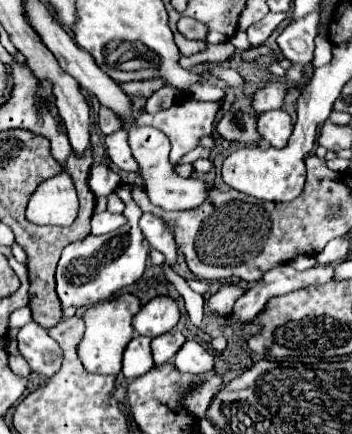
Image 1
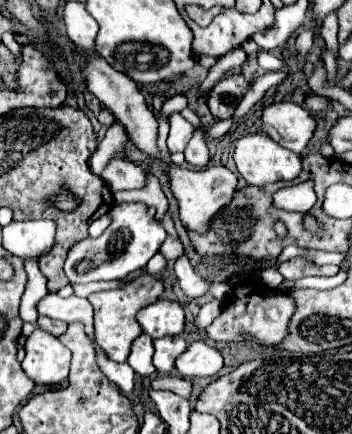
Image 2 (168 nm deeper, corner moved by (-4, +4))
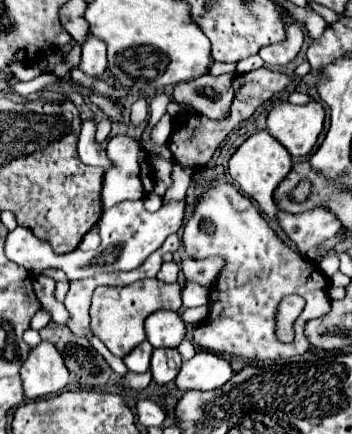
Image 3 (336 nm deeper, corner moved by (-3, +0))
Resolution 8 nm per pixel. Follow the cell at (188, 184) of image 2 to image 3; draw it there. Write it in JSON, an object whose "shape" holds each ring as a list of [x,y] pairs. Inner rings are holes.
{"shape":[[[214,182],[196,202],[194,214],[188,218],[182,234],[182,244],[188,256],[192,258],[208,258],[214,254],[220,254],[226,258],[226,268],[222,270],[220,278],[216,280],[212,294],[210,294],[210,316],[194,328],[194,342],[210,352],[226,352],[232,356],[242,356],[250,360],[282,360],[292,358],[298,354],[304,354],[312,350],[304,336],[304,324],[310,318],[322,316],[330,308],[330,296],[328,296],[328,282],[318,272],[318,266],[312,262],[304,262],[292,248],[284,246],[284,242],[274,234],[274,230],[268,226],[268,220],[260,216],[260,212],[254,208],[250,198],[242,196],[230,182]],[[288,294],[300,294],[306,300],[306,308],[294,322],[296,338],[290,344],[280,344],[274,336],[274,312],[278,302]]]}

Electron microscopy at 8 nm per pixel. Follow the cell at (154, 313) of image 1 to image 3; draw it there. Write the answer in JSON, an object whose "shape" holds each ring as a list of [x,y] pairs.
{"shape":[[[158,310],[146,318],[146,338],[154,348],[176,348],[186,334],[186,324],[178,312]]]}

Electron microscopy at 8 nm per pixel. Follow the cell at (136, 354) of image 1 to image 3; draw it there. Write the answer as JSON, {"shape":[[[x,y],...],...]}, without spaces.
{"shape":[[[144,340],[140,346],[136,346],[126,358],[124,364],[130,372],[148,372],[150,370],[150,358],[152,358],[152,344]]]}

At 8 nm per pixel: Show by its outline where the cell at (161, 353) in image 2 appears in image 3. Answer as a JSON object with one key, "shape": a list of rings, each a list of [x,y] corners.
{"shape":[[[158,348],[152,354],[150,362],[150,372],[154,382],[158,384],[168,384],[170,380],[176,378],[182,366],[182,356],[176,348]]]}

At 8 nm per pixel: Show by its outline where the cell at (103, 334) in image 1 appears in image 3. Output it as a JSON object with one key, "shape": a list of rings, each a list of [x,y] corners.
{"shape":[[[156,278],[148,280],[138,280],[130,286],[100,286],[92,294],[92,306],[90,306],[90,316],[92,316],[92,332],[98,336],[104,346],[118,358],[124,358],[130,354],[140,342],[146,340],[144,334],[144,320],[152,312],[160,308],[172,308],[178,310],[182,306],[180,300],[180,284],[166,284]]]}

